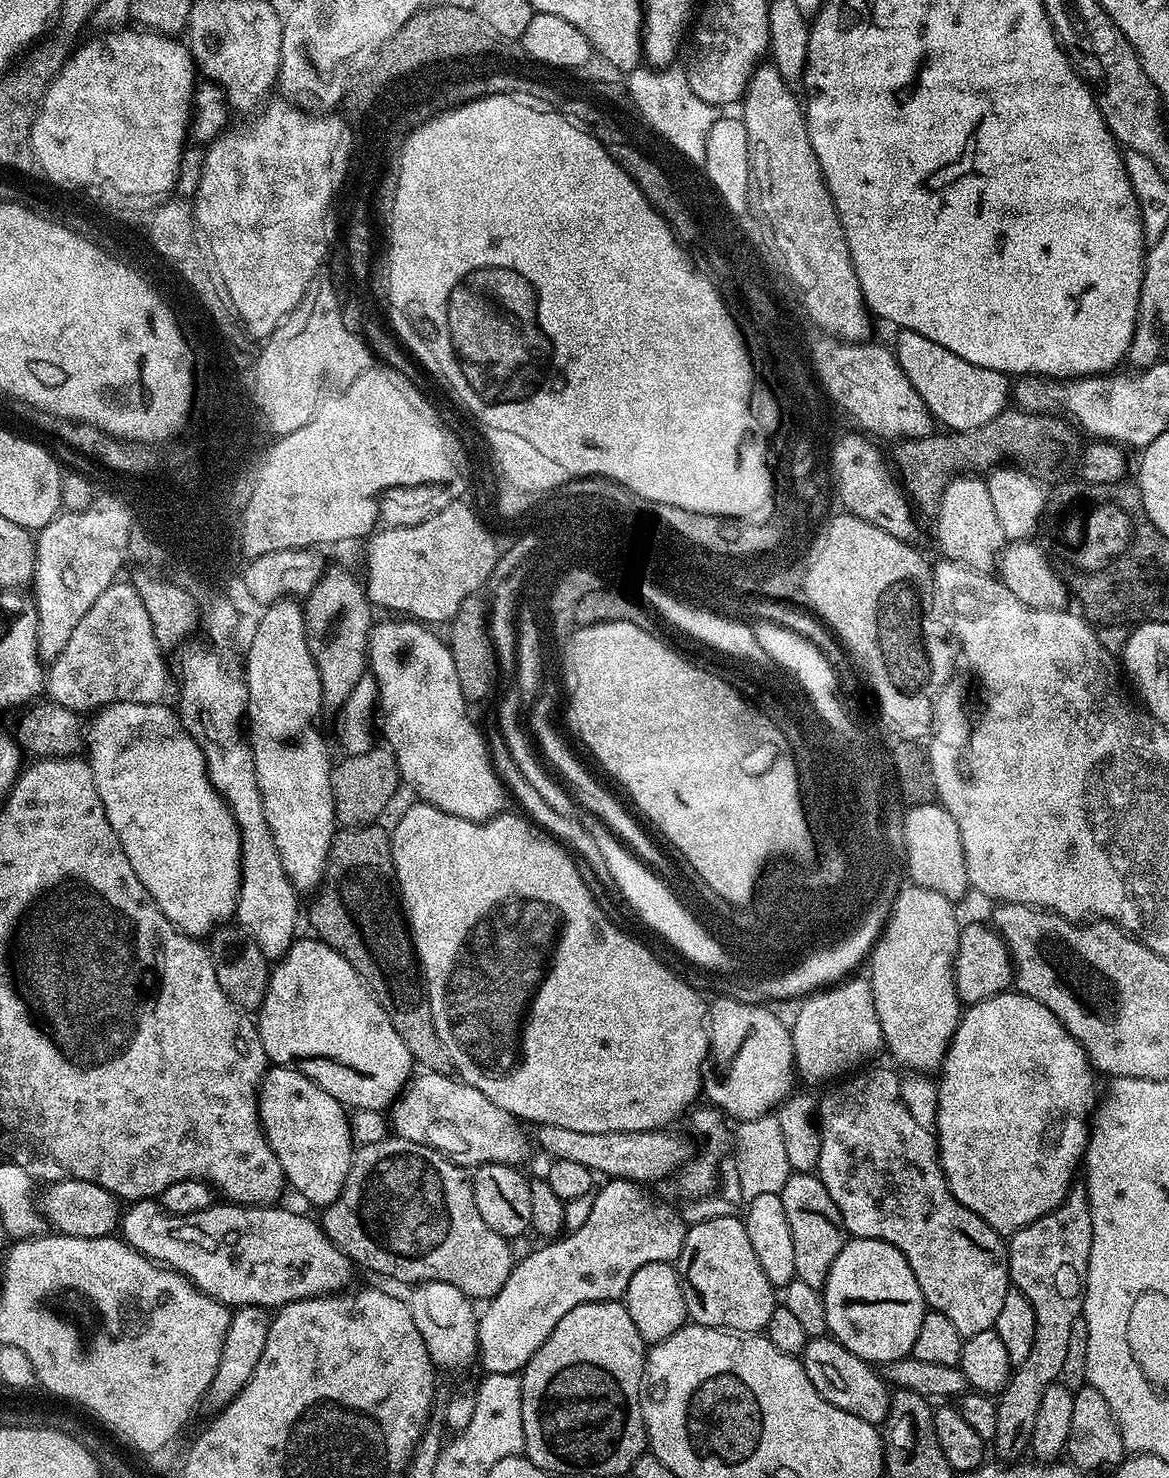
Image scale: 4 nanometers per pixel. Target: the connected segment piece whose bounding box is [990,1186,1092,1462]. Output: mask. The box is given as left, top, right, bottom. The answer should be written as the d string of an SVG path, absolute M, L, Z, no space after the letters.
M1074 1186L1061 1204L1050 1214L1035 1220L1030 1226L1013 1232L1007 1241L1008 1278L1011 1287L1021 1292L1034 1310L1034 1343L1026 1362L1015 1365L1008 1385L996 1400L998 1430L990 1442L996 1447L1001 1461L1016 1462L1032 1446L1034 1418L1042 1394L1057 1383L1070 1346L1070 1326L1081 1319L1084 1311L1084 1287L1088 1273L1088 1259L1092 1245L1092 1223L1088 1190Z

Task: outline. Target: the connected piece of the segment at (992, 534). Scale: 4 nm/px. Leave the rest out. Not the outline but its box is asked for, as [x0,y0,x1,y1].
[936,474,1006,570]

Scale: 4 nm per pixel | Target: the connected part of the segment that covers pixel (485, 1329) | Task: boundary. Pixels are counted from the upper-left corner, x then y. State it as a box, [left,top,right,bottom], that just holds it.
[476,1179,688,1373]

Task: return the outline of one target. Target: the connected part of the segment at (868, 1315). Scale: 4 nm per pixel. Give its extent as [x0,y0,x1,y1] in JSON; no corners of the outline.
[822,1238,926,1366]

